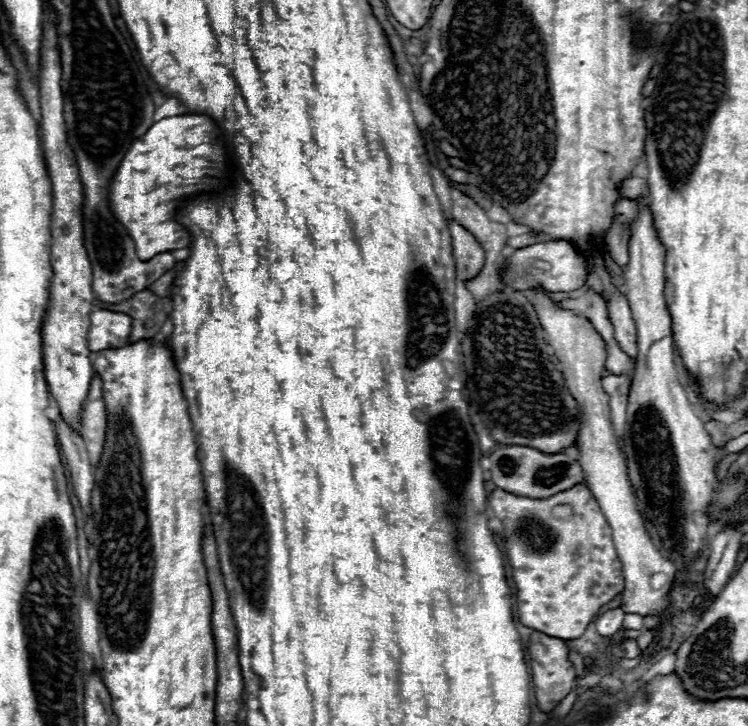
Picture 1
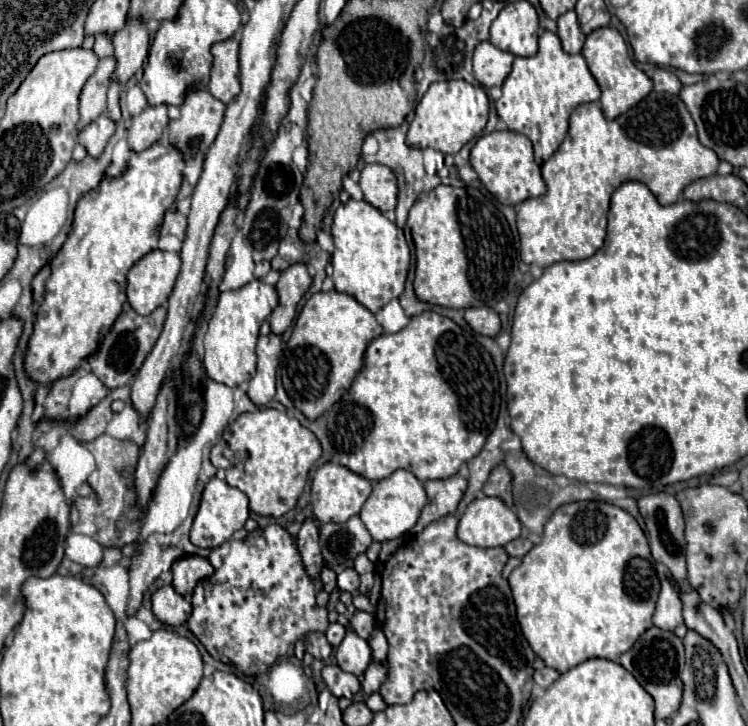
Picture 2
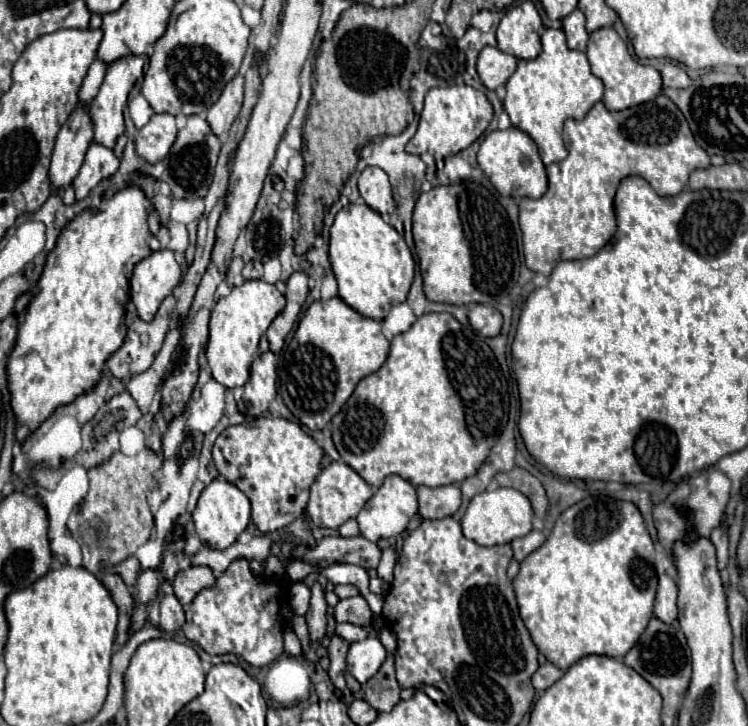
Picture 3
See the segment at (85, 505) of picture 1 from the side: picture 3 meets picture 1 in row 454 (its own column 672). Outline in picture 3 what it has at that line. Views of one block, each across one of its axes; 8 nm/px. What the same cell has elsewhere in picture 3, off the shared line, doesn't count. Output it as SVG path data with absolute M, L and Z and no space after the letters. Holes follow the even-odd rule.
M664 64L660 74L662 74L664 88L688 88L692 84L692 80L684 72L684 68L676 66L676 64Z

